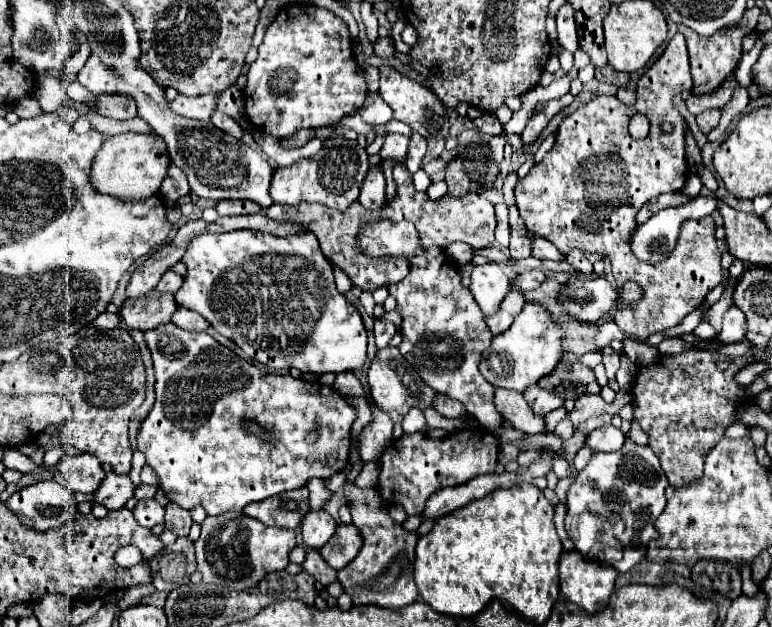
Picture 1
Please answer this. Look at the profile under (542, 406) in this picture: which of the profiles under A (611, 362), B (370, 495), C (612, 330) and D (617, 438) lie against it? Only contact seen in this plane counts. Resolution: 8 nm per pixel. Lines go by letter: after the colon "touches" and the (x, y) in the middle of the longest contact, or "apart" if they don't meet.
A: apart
B: apart
C: apart
D: apart

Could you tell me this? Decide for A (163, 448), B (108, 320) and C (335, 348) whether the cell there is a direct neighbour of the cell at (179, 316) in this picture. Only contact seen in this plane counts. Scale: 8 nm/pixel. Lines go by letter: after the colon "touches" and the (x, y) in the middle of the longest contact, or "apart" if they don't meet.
A: touches (186, 329)
B: apart
C: touches (196, 312)

